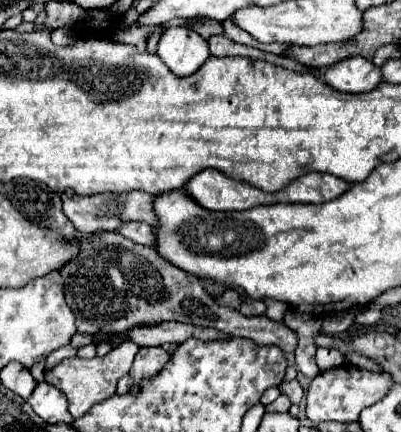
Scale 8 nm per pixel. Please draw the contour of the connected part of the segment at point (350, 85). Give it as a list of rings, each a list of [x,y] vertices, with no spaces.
[[[353,56],[329,66],[323,80],[339,92],[369,92],[381,82],[381,70],[371,60]]]

